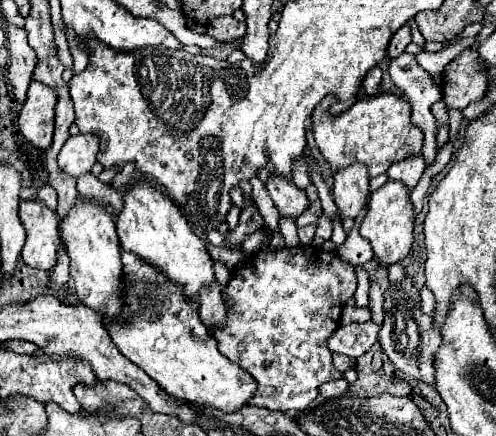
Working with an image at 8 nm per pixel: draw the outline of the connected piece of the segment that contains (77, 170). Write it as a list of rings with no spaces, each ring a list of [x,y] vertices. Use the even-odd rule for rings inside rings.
[[[76,134],[70,136],[60,154],[58,154],[58,166],[64,174],[78,178],[86,172],[90,172],[90,168],[96,162],[96,154],[98,154],[98,138],[94,134]]]

